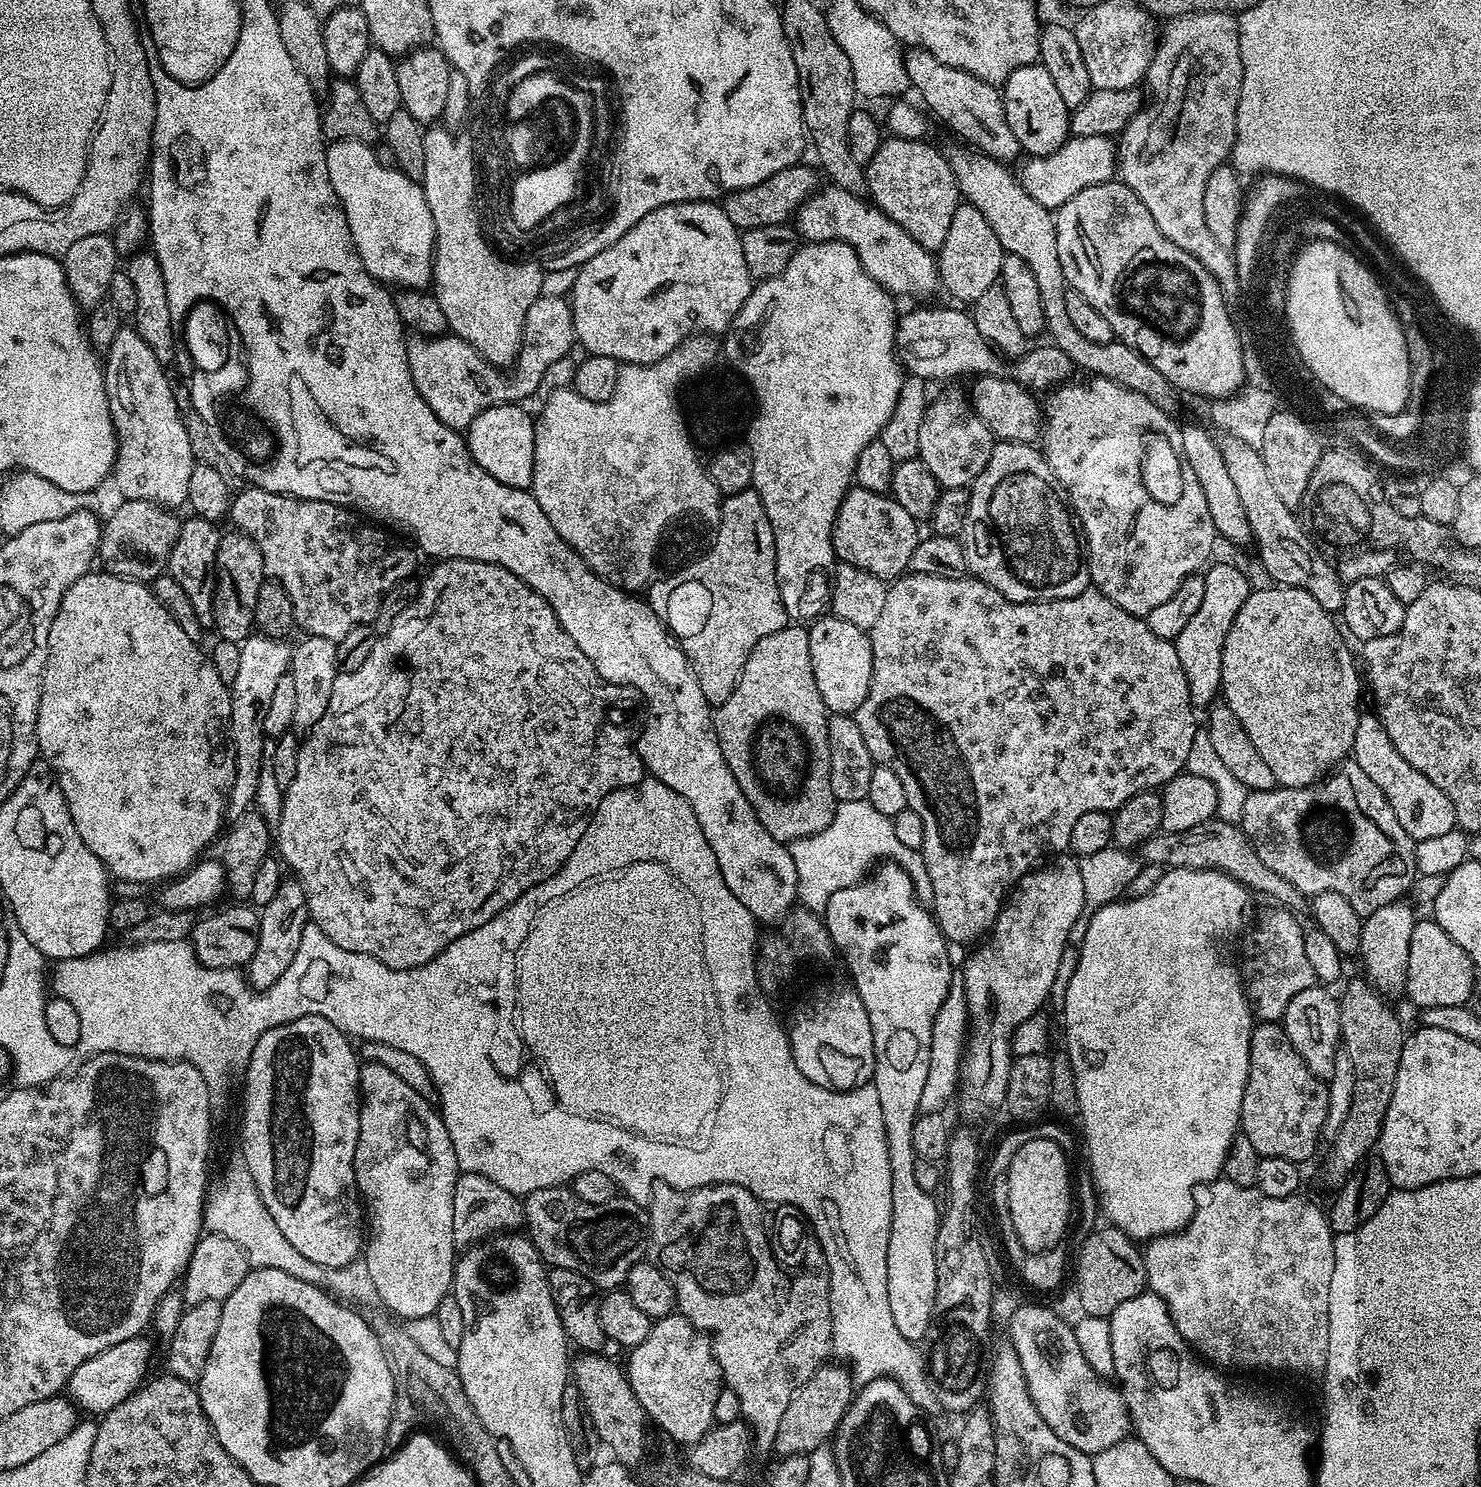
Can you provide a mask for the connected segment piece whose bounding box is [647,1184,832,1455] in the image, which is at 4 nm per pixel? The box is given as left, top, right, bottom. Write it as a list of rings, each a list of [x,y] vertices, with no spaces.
[[[660,1184],[658,1190],[652,1193],[647,1217],[650,1229],[650,1252],[654,1257],[654,1263],[669,1280],[669,1284],[675,1292],[675,1307],[678,1309],[679,1315],[685,1316],[699,1332],[710,1337],[712,1353],[720,1367],[723,1383],[730,1390],[734,1390],[734,1394],[738,1394],[738,1398],[742,1402],[740,1415],[752,1429],[755,1453],[757,1455],[771,1453],[776,1446],[776,1431],[782,1423],[782,1414],[786,1414],[786,1406],[790,1406],[790,1400],[794,1398],[794,1394],[801,1386],[819,1368],[824,1367],[832,1352],[832,1303],[824,1304],[824,1280],[820,1280],[820,1300],[800,1300],[800,1296],[796,1296],[796,1300],[792,1300],[792,1296],[788,1296],[788,1280],[784,1280],[784,1276],[780,1276],[780,1272],[776,1272],[776,1264],[772,1264],[772,1256],[768,1256],[768,1244],[765,1244],[764,1232],[760,1230],[759,1208],[756,1208],[752,1197],[748,1196],[747,1192],[741,1192],[739,1188],[711,1189],[706,1185],[701,1188],[677,1190],[668,1184]]]

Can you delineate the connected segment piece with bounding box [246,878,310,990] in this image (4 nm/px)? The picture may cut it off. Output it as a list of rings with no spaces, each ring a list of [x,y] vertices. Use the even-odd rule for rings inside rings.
[[[286,878],[278,886],[278,894],[270,898],[259,909],[259,928],[256,929],[256,949],[253,958],[246,965],[247,983],[253,989],[263,990],[274,986],[286,970],[290,970],[290,962],[294,962],[294,954],[298,954],[298,942],[302,942],[302,930],[310,922],[308,899],[300,881]]]

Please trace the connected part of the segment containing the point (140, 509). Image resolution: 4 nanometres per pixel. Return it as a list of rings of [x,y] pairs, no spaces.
[[[124,500],[108,516],[108,521],[103,521],[100,530],[100,551],[98,553],[99,563],[103,571],[124,576],[127,580],[139,580],[141,582],[151,582],[161,575],[168,567],[168,555],[172,553],[174,542],[180,533],[182,523],[181,517],[176,517],[177,513],[170,508],[164,508],[154,502],[145,500]]]

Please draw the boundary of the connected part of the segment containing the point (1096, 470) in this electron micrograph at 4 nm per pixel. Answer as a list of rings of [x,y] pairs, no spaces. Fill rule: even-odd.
[[[1093,376],[1085,379],[1085,381],[1085,384],[1065,382],[1053,387],[1045,395],[1049,395],[1048,397],[1043,397],[1042,451],[1044,457],[1048,459],[1050,470],[1054,470],[1061,488],[1064,489],[1066,499],[1075,519],[1078,521],[1079,527],[1082,529],[1082,536],[1086,541],[1088,579],[1091,587],[1095,588],[1097,592],[1106,594],[1106,598],[1110,598],[1110,602],[1122,606],[1122,610],[1126,610],[1131,616],[1146,618],[1150,614],[1150,610],[1155,610],[1157,606],[1162,606],[1162,602],[1167,602],[1174,595],[1174,590],[1178,590],[1178,586],[1182,586],[1182,582],[1186,582],[1186,578],[1197,575],[1213,559],[1213,557],[1211,558],[1212,547],[1215,546],[1216,540],[1218,541],[1218,533],[1214,526],[1214,518],[1210,518],[1210,506],[1206,506],[1206,494],[1202,494],[1202,486],[1198,486],[1198,474],[1194,474],[1194,470],[1190,470],[1188,464],[1181,463],[1182,494],[1179,495],[1178,502],[1174,502],[1173,505],[1162,505],[1153,501],[1143,484],[1141,461],[1144,458],[1146,439],[1144,428],[1150,428],[1148,430],[1166,430],[1164,428],[1171,426],[1173,417],[1169,413],[1163,412],[1158,406],[1154,406],[1154,402],[1150,402],[1150,398],[1146,398],[1126,386],[1118,386],[1118,382],[1110,382],[1101,376]]]

